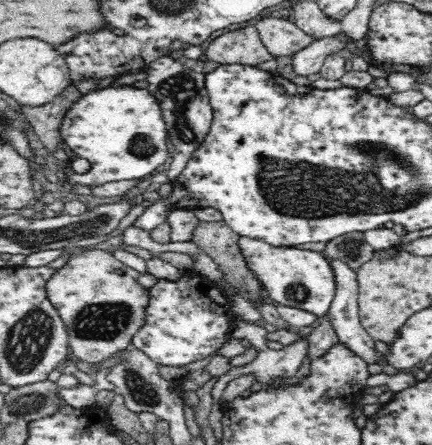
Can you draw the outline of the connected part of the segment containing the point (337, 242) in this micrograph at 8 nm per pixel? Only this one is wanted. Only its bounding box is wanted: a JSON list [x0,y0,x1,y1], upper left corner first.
[323,232,375,270]

